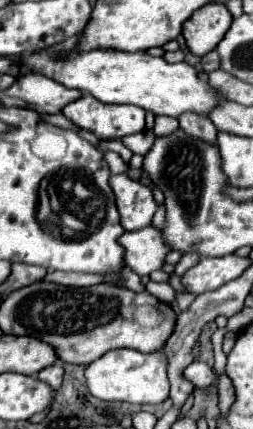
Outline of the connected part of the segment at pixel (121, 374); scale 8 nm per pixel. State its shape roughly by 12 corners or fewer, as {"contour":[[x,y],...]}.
{"contour":[[110,350],[86,370],[98,400],[162,404],[164,350]]}

